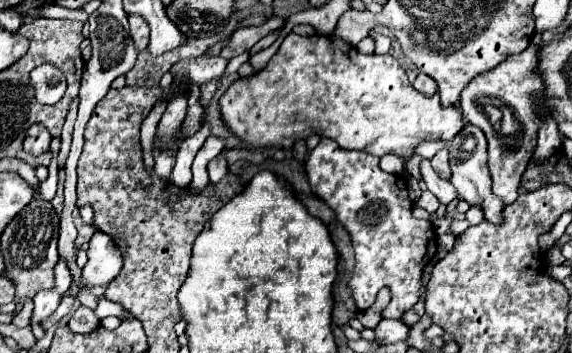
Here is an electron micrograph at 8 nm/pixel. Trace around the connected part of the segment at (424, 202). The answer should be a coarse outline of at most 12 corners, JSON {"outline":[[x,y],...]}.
{"outline":[[428,190],[418,198],[420,208],[430,214],[440,206]]}

